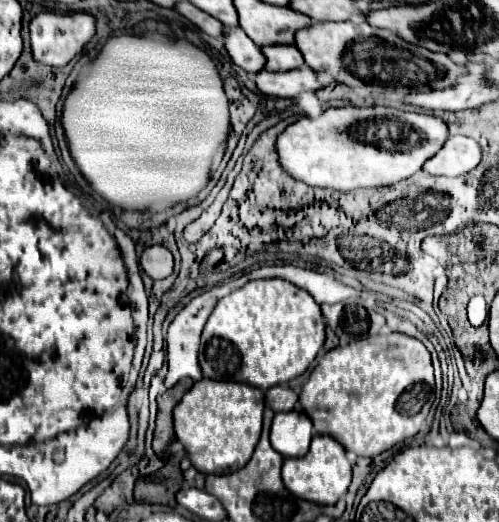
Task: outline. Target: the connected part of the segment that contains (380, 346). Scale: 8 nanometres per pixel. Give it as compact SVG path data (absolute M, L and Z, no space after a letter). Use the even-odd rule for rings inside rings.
M388 333L358 339L346 347L328 351L310 373L308 383L302 387L300 407L312 419L314 431L318 435L330 435L346 451L352 451L358 457L376 457L382 451L394 447L398 441L404 441L406 437L412 437L420 431L430 411L432 399L434 371L430 351L414 337L408 337L404 333ZM404 341L408 343L408 349L404 349Z

